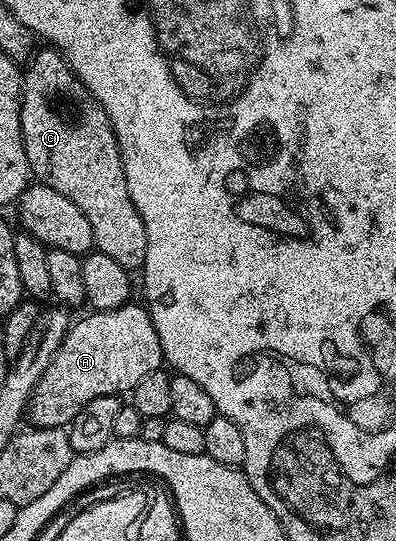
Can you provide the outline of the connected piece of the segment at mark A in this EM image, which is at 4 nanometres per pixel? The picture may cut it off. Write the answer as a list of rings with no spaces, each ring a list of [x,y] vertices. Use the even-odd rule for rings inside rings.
[[[131,301],[120,309],[91,310],[83,319],[75,318],[60,349],[52,357],[44,377],[30,394],[29,422],[35,427],[66,427],[88,401],[109,395],[133,392],[134,386],[148,373],[163,366],[162,346],[145,306]]]

